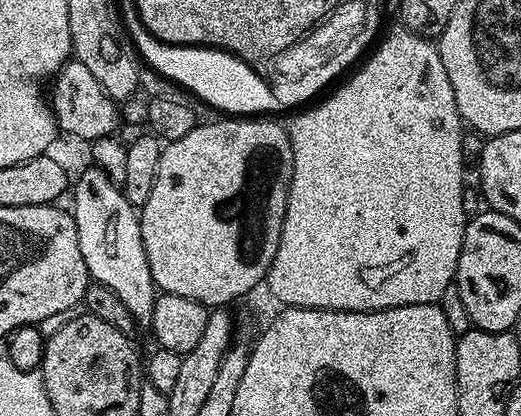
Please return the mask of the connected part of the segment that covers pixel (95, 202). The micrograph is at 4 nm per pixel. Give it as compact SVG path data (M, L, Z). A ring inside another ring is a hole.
M95 165L89 166L89 171L82 172L77 179L75 176L71 195L70 214L78 229L78 245L82 245L82 261L86 261L89 276L118 293L122 305L130 309L137 328L151 328L158 288L152 280L150 261L146 261L137 208L124 196L121 184L110 181Z

